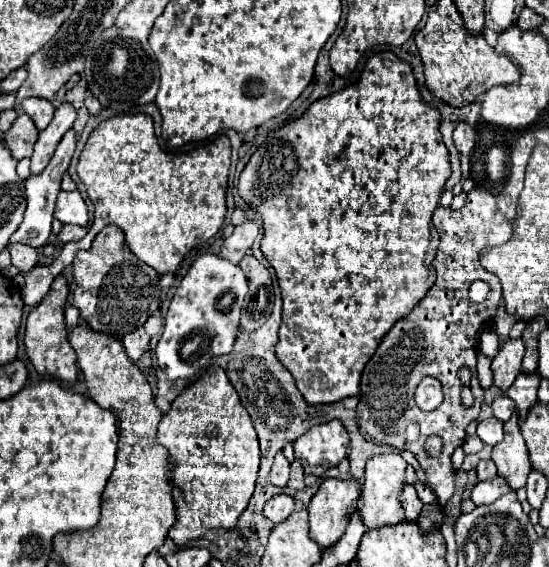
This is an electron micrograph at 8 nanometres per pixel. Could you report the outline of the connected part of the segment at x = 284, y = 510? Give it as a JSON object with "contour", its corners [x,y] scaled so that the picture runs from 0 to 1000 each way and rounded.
{"contour":[[[501,873],[501,877],[494,877],[483,887],[479,908],[505,926],[505,922],[519,919],[534,905],[534,891],[537,891],[534,877],[526,877],[526,873]]]}

